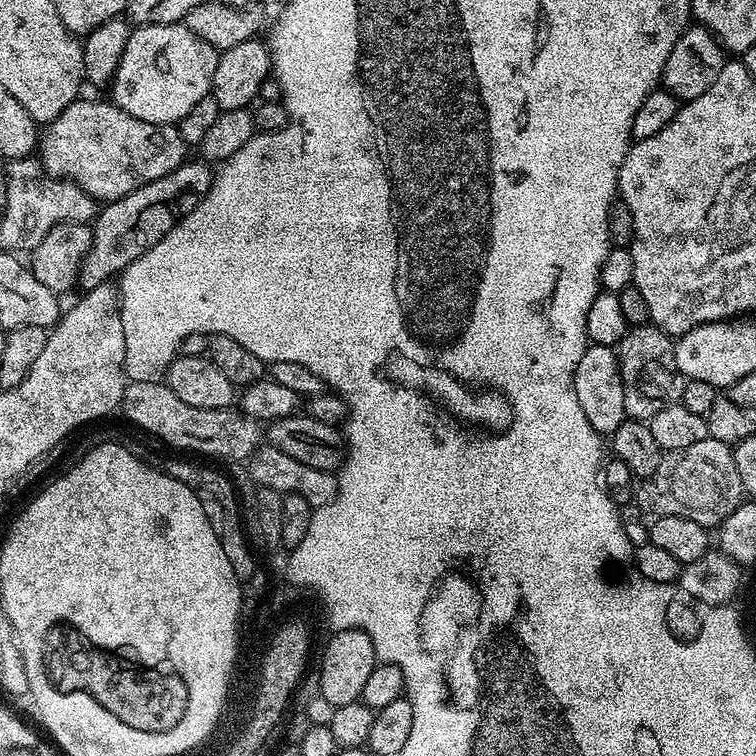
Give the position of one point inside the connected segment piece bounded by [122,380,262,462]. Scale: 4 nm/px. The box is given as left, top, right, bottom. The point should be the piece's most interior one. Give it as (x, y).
(227, 433)

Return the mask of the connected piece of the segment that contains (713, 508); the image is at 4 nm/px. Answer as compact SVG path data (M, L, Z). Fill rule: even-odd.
M707 439L702 442L694 442L694 446L686 446L686 450L675 453L671 456L668 454L661 455L660 465L658 470L655 472L650 481L653 484L653 508L652 512L656 516L681 516L682 518L691 518L693 522L698 522L703 528L712 530L724 521L730 514L734 514L734 510L738 510L738 506L745 503L746 497L744 494L744 483L742 478L738 475L738 466L734 466L734 454L732 453L732 448L729 445L722 443L720 440Z

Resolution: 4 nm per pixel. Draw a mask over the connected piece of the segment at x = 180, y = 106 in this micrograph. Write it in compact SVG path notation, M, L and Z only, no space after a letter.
M182 22L146 24L137 27L126 42L126 54L110 85L110 100L135 120L176 126L211 93L217 66L218 49L202 42Z

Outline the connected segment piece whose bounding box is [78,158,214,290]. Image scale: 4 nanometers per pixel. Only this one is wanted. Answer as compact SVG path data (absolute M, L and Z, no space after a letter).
M196 158L193 164L185 162L178 170L126 194L121 200L105 203L92 224L92 245L80 267L79 287L96 288L119 277L124 269L157 244L177 220L185 220L212 186L214 172L207 167L211 168L203 159Z

